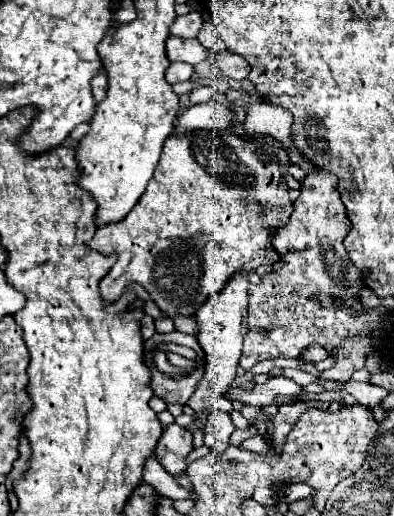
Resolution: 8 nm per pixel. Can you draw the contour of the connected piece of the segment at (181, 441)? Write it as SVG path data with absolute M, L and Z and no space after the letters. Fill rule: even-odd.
M176 422L168 424L162 432L162 438L158 440L154 448L156 460L172 474L180 474L186 470L186 456L192 450L192 432L184 426L178 426Z

